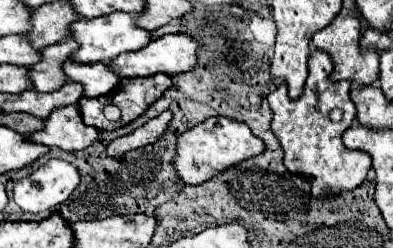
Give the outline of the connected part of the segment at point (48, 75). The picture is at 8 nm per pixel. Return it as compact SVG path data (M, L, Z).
M73 39L47 45L41 49L41 59L33 67L29 67L29 79L33 83L35 91L55 91L65 83L63 75L63 61L69 59L69 55L77 49L77 43Z

